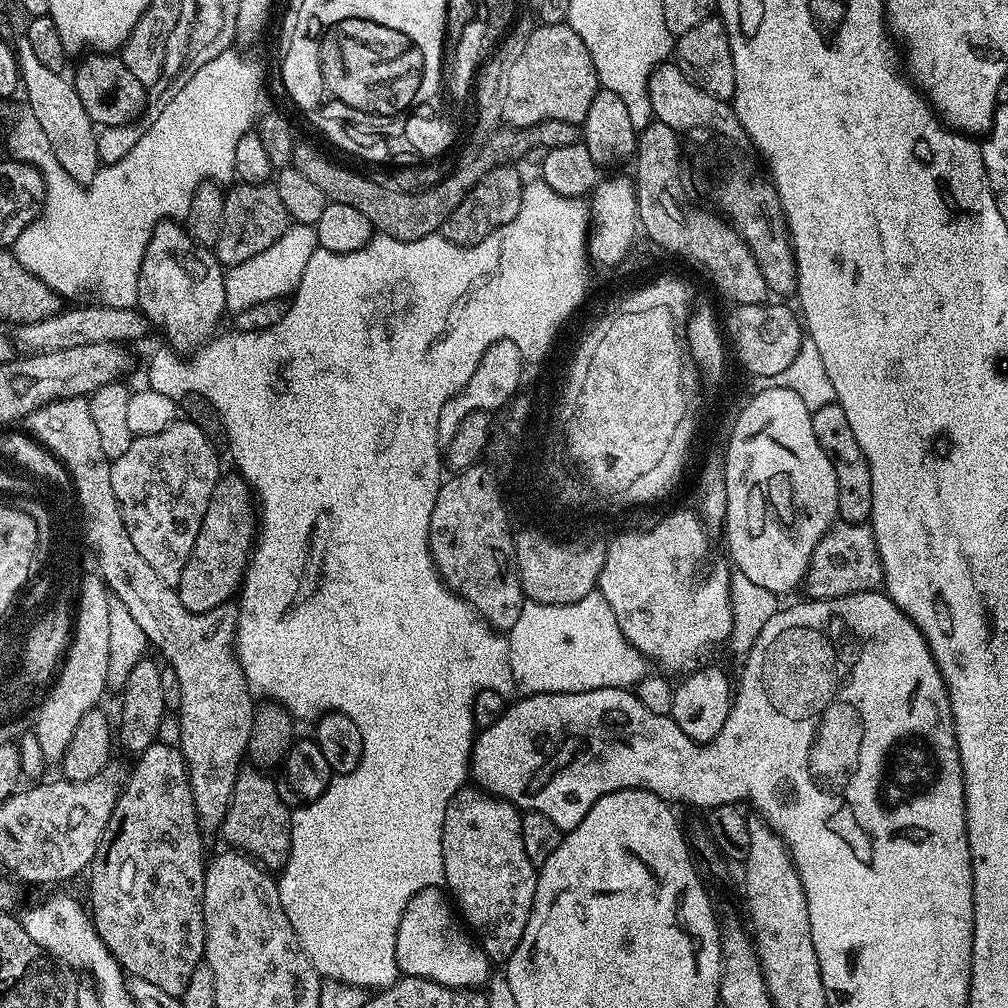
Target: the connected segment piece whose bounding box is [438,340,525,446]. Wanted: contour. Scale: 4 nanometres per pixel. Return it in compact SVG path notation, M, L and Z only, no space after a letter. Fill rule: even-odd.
M509 340L494 342L494 346L490 346L490 350L486 350L486 354L482 354L482 362L478 362L478 370L474 370L470 382L466 382L464 389L457 396L448 400L446 406L442 406L442 414L438 414L438 438L441 445L447 446L456 437L462 422L466 422L466 418L470 414L475 412L495 413L519 393L522 388L520 382L522 383L525 379L524 363L525 360L522 358L518 346L514 346L514 342Z

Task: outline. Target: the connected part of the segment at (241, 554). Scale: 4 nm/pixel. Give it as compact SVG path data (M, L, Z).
M221 475L216 481L210 502L206 506L206 514L202 518L202 526L198 530L198 538L190 558L186 562L186 570L182 570L182 578L178 585L180 601L186 610L191 612L209 612L218 606L229 603L239 593L244 574L248 571L256 533L258 531L258 512L254 507L254 492L243 475Z

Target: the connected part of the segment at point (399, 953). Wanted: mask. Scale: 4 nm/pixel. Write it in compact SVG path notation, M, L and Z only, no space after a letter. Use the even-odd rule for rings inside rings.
M439 887L424 888L407 903L395 938L395 960L403 975L426 977L428 980L444 983L449 988L457 990L485 987L487 980L492 975L492 969L490 969L492 962L455 914L453 905L445 891Z

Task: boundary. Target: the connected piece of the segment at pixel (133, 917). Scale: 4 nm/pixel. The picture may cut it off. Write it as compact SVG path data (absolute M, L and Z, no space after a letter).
M157 742L151 744L145 752L139 753L135 760L136 765L130 768L127 773L126 783L114 810L110 814L110 822L106 822L106 830L98 842L96 853L90 865L90 873L92 872L92 877L88 880L88 888L92 891L90 915L92 925L98 930L102 942L106 942L110 954L114 954L114 958L120 963L121 969L129 977L137 976L145 979L151 985L158 986L166 993L180 998L183 997L186 990L186 982L190 982L190 974L194 974L194 970L204 959L204 870L206 855L204 856L204 840L200 837L202 829L200 819L196 817L192 787L188 781L188 763L185 762L179 747L172 745L171 748L168 744Z

